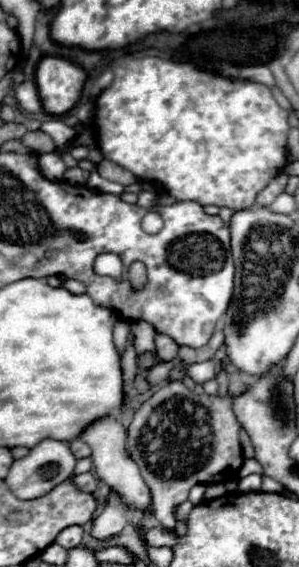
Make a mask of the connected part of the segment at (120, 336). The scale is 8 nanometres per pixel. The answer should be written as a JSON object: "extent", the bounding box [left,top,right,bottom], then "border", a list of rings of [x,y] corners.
{"extent":[114,320,128,352],"border":[[[118,320],[116,326],[114,326],[114,342],[116,342],[116,348],[122,352],[126,348],[126,340],[128,340],[128,324],[124,320]]]}

